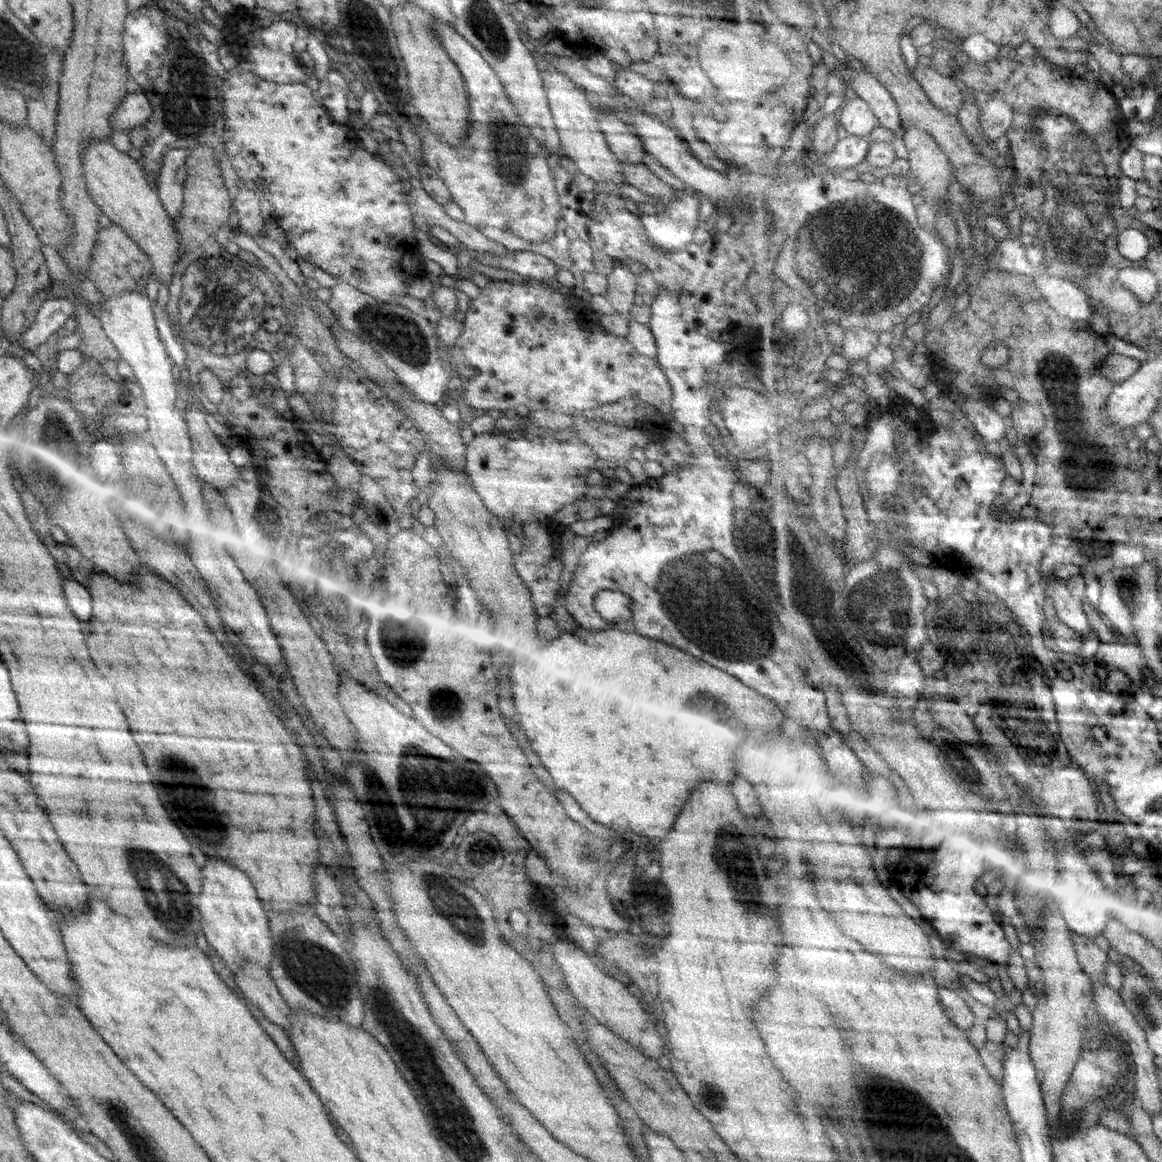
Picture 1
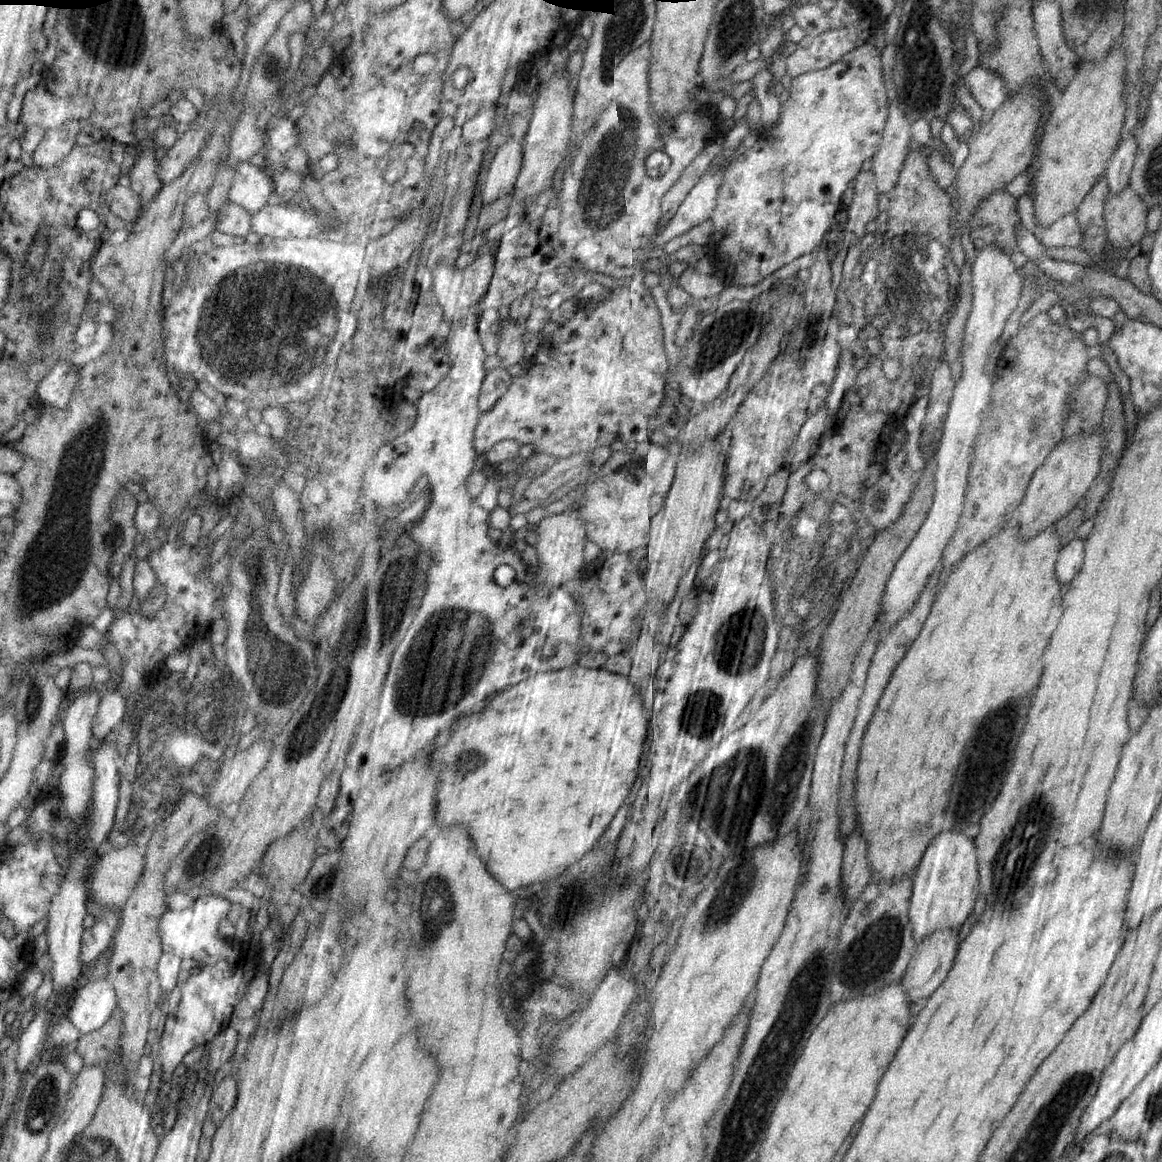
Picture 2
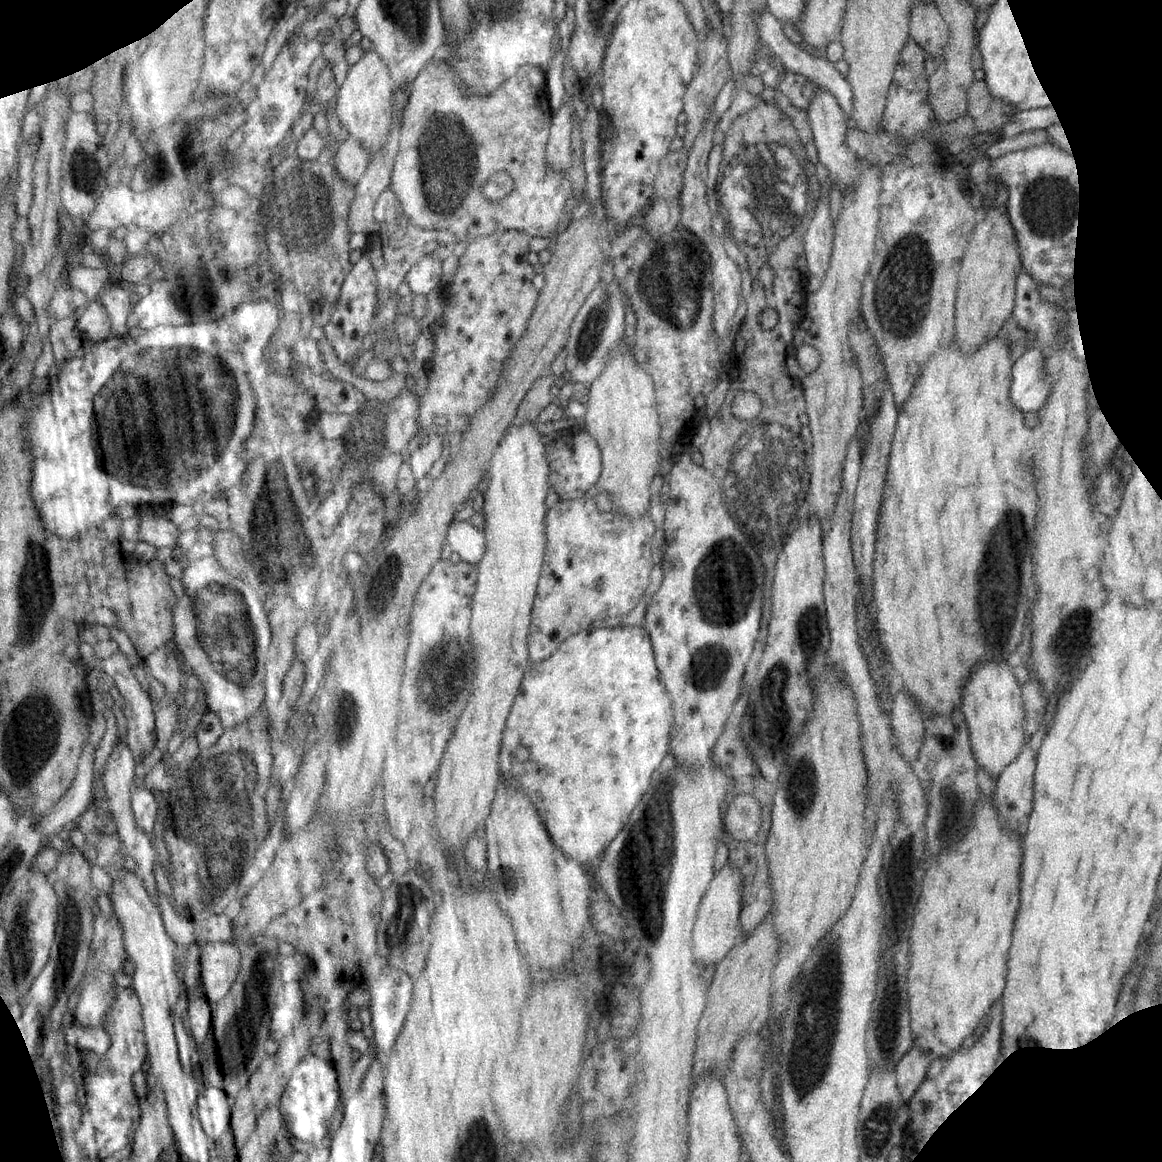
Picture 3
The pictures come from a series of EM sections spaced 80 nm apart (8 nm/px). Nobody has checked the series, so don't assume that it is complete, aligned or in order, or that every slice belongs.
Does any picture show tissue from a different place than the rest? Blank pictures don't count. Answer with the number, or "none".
none

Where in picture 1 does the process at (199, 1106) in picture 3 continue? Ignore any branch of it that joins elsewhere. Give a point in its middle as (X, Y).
(1084, 909)

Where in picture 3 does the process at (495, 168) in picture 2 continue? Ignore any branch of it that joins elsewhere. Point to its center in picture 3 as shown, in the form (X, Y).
(353, 158)

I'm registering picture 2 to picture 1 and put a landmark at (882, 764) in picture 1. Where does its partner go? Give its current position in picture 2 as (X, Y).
(295, 833)

